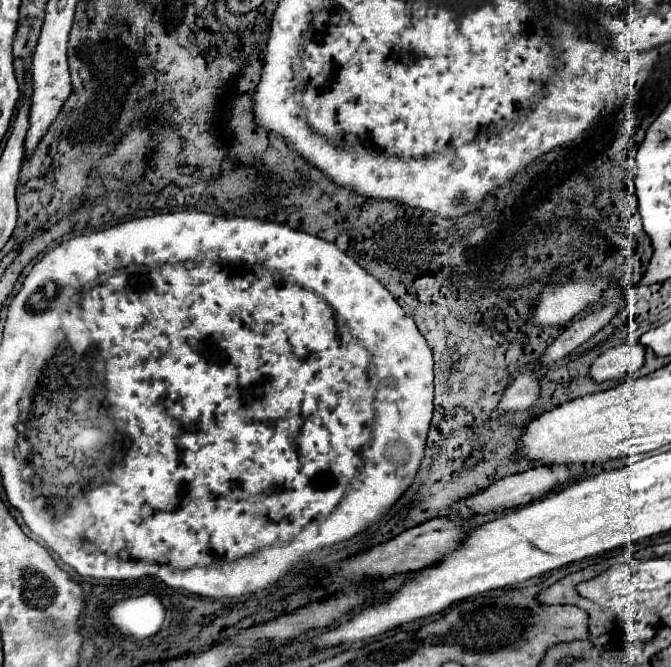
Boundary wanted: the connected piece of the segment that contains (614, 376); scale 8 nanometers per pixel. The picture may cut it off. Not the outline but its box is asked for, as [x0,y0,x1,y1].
[590,344,644,382]

